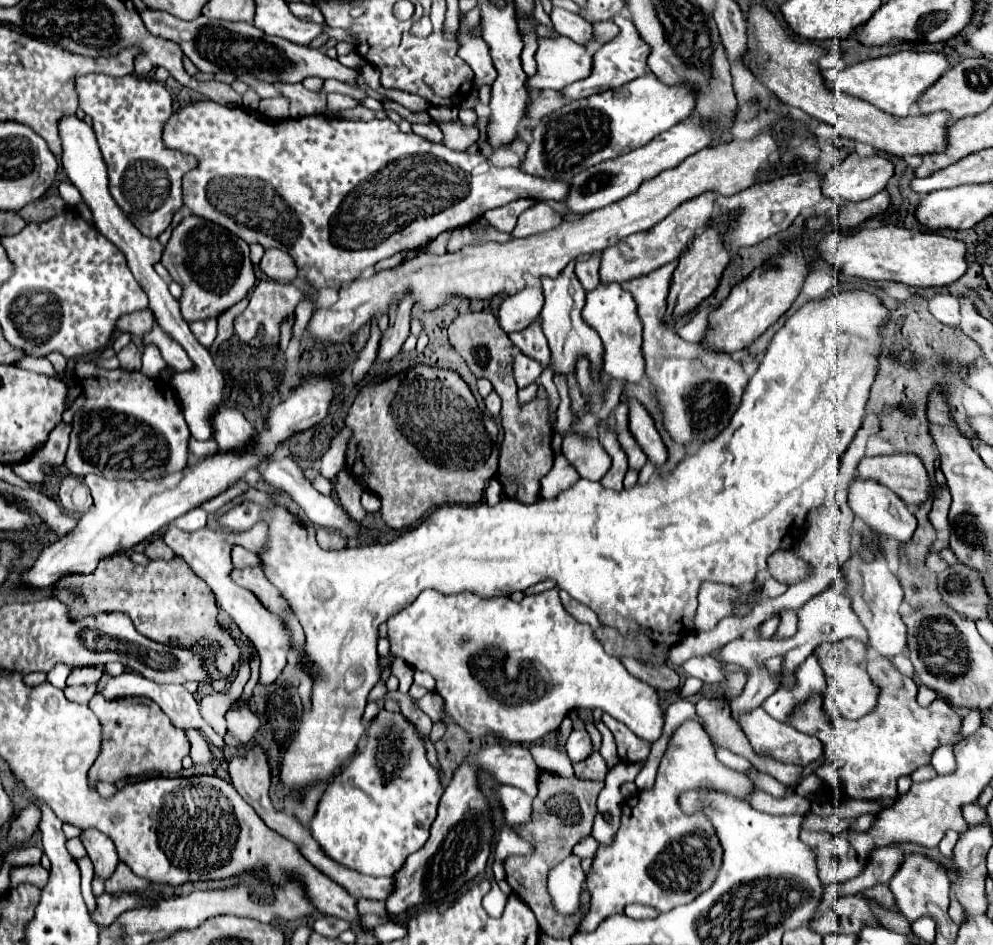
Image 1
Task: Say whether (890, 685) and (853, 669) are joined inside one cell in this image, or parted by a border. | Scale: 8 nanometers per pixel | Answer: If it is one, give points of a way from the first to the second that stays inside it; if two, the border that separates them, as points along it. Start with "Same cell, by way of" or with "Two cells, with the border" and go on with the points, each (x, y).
Two cells, with the border (863, 717), (873, 711), (880, 694), (880, 688), (875, 684), (866, 667), (866, 663), (871, 655)

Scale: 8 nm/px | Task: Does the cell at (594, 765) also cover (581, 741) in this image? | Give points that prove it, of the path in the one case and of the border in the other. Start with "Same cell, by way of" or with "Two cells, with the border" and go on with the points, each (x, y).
Two cells, with the border (573, 763), (586, 760), (589, 756), (591, 756), (591, 754), (594, 751)

